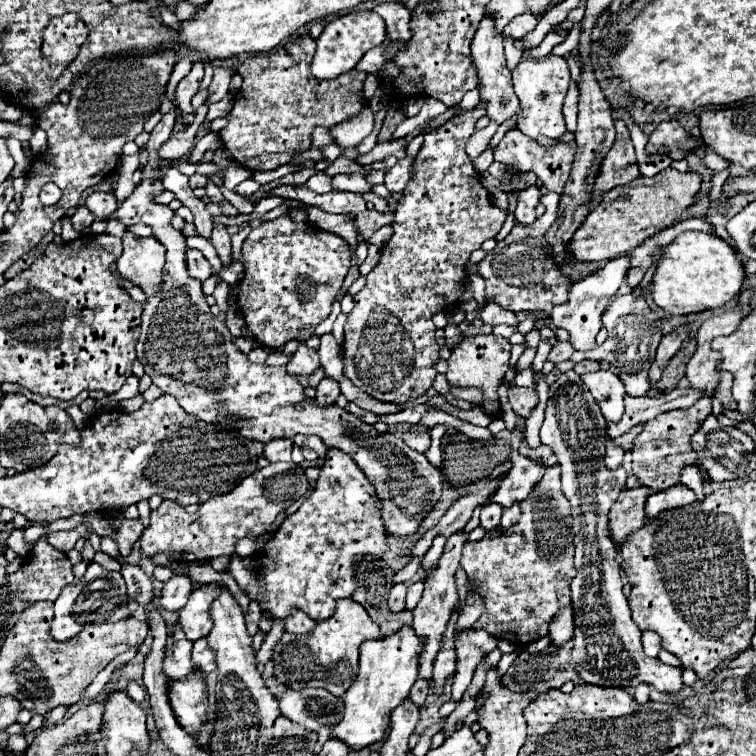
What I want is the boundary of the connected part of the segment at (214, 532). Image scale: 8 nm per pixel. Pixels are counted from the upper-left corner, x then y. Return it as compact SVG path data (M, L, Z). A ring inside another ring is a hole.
M290 461L272 463L254 471L232 491L228 491L228 495L218 495L200 503L196 513L188 513L174 501L162 501L162 505L150 513L150 525L140 537L142 553L148 557L166 553L172 561L184 563L208 561L222 555L234 557L236 543L240 539L256 539L258 535L264 535L266 529L276 521L278 513L286 511L298 497L302 497L308 485L310 483L304 475L304 469Z

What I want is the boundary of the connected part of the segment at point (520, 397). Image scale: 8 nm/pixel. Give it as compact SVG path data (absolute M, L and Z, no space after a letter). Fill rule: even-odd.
M512 385L508 389L508 399L510 399L510 405L512 405L514 413L518 413L522 417L528 417L530 409L538 403L538 393L534 389Z

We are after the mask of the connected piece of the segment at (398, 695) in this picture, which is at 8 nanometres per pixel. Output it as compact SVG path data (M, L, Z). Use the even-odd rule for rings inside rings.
M404 625L400 631L364 641L360 645L360 671L344 693L344 717L334 727L332 735L342 739L350 749L362 749L376 741L382 741L388 731L390 713L408 697L414 681L418 679L418 659L424 649L424 639L420 639L410 625Z

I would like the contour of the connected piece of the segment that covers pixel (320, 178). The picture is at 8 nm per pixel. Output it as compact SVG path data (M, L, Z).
M324 173L312 175L312 177L306 181L306 187L312 189L312 191L316 191L316 193L326 193L326 191L332 189L332 187L330 187L330 177L324 175Z

